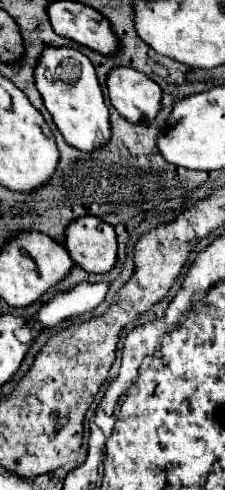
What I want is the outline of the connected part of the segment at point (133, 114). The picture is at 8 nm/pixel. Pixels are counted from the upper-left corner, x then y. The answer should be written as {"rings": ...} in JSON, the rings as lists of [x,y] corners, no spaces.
{"rings":[[[117,67],[107,75],[111,105],[131,123],[153,121],[161,111],[161,87],[145,73]]]}

